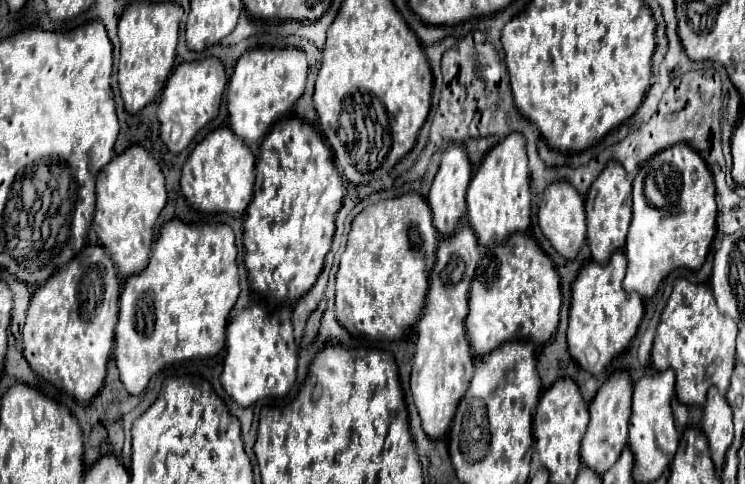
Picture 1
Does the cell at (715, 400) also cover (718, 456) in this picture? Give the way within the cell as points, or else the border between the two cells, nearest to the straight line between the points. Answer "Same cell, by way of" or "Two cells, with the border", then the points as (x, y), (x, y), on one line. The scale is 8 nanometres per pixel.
Same cell, by way of (718, 429)

